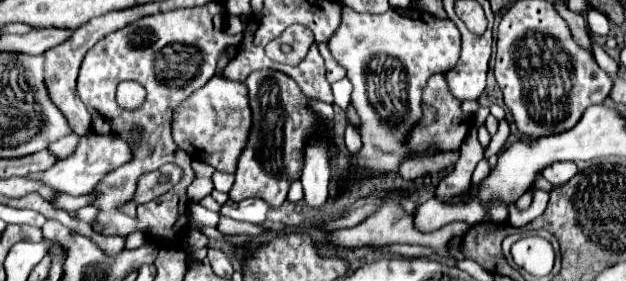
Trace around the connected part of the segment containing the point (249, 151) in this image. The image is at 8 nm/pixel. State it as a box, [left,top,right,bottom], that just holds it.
[228,70,318,208]

